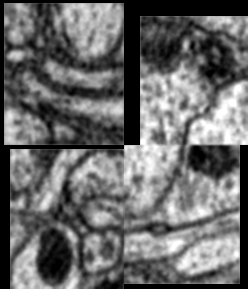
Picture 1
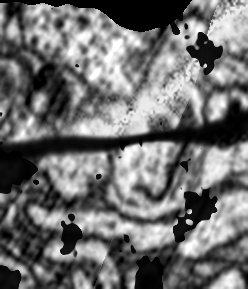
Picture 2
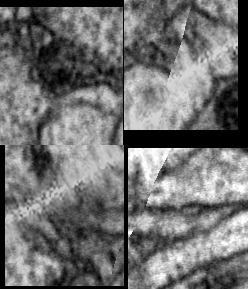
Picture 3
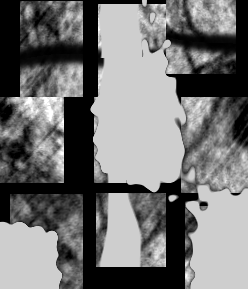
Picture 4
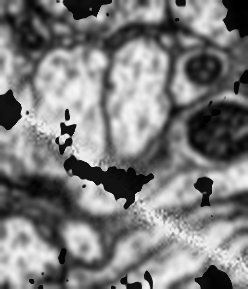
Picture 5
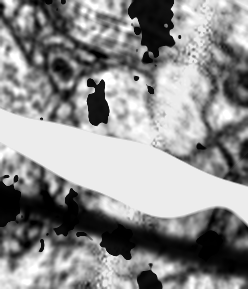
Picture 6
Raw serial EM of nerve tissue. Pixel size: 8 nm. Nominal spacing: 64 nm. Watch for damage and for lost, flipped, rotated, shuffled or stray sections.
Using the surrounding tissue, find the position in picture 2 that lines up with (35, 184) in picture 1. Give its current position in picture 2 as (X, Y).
(133, 89)

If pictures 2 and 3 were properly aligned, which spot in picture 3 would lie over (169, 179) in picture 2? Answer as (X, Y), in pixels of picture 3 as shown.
(196, 168)

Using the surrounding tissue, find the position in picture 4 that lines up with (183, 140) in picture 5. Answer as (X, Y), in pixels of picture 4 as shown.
(230, 122)

